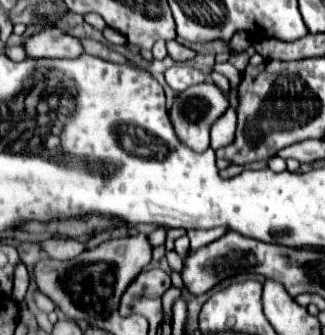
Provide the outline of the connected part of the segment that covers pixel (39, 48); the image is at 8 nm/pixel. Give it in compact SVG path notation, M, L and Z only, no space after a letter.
M59 28L33 34L33 38L25 38L23 46L29 58L79 58L83 54L81 40Z

